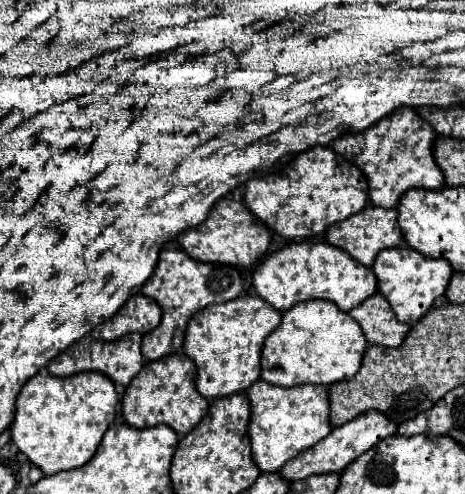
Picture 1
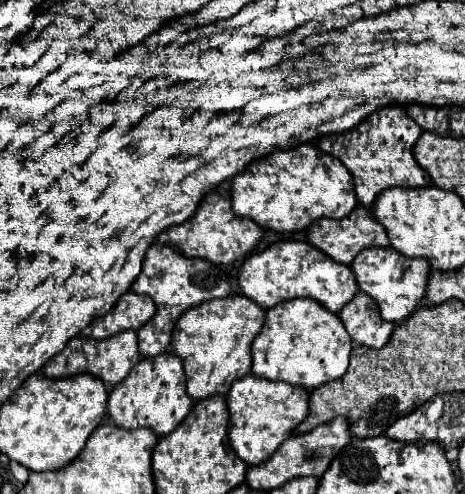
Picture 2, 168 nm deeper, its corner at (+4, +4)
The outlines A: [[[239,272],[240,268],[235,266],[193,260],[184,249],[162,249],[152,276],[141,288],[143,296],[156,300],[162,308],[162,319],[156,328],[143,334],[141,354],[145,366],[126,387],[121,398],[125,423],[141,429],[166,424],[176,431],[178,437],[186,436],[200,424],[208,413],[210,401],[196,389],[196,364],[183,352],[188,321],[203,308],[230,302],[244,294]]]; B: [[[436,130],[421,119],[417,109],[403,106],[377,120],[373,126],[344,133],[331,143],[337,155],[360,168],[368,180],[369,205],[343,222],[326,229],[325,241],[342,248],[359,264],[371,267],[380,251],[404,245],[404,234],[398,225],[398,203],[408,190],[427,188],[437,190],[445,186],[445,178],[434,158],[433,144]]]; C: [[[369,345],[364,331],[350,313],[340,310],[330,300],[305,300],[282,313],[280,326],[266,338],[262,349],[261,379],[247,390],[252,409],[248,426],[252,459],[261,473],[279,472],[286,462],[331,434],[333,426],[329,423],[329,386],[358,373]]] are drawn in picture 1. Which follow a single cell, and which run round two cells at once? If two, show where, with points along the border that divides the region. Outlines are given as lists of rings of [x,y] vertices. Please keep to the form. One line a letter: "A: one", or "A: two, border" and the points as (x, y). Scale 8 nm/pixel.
A: two, border (182, 352), (170, 353), (145, 363)
B: two, border (369, 203), (387, 208), (396, 208)
C: two, border (261, 379), (270, 384), (285, 387), (298, 384), (320, 383), (328, 387)

